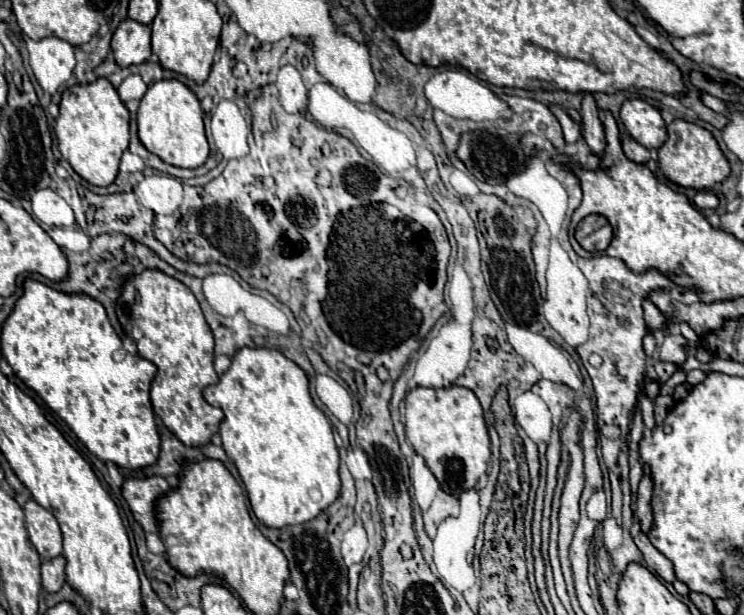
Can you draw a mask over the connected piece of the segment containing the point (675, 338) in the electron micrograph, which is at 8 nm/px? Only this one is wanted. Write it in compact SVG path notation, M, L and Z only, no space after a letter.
M666 334L666 338L660 344L658 360L660 362L670 362L670 364L682 364L686 360L686 338L678 334Z

